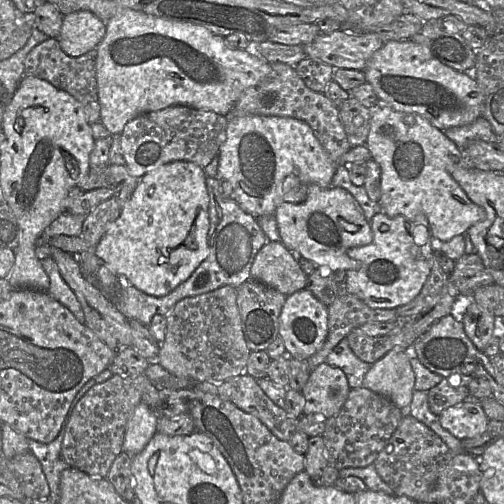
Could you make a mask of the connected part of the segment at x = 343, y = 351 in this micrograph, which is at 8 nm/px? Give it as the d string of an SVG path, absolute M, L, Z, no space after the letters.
M346 338L328 354L326 363L343 370L350 389L362 387L364 377L371 367L371 364L362 361L354 354Z

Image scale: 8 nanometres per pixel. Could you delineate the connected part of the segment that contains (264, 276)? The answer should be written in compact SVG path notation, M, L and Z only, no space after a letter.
M279 241L265 244L251 266L251 279L290 295L305 289L307 275L291 251Z

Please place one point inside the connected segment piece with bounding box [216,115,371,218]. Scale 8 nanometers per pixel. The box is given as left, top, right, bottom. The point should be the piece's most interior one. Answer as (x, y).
(259, 152)

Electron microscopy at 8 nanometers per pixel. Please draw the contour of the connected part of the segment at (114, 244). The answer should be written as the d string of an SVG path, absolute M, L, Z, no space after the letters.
M173 161L164 164L157 169L145 174L139 179L130 199L125 203L119 217L110 225L100 242L96 246L95 253L98 258L106 263L106 266L117 276L125 277L128 282L137 289L153 296L165 296L174 290L178 285L186 281L197 267L209 254L208 232L209 220L209 195L206 187L206 174L203 168L188 161Z

